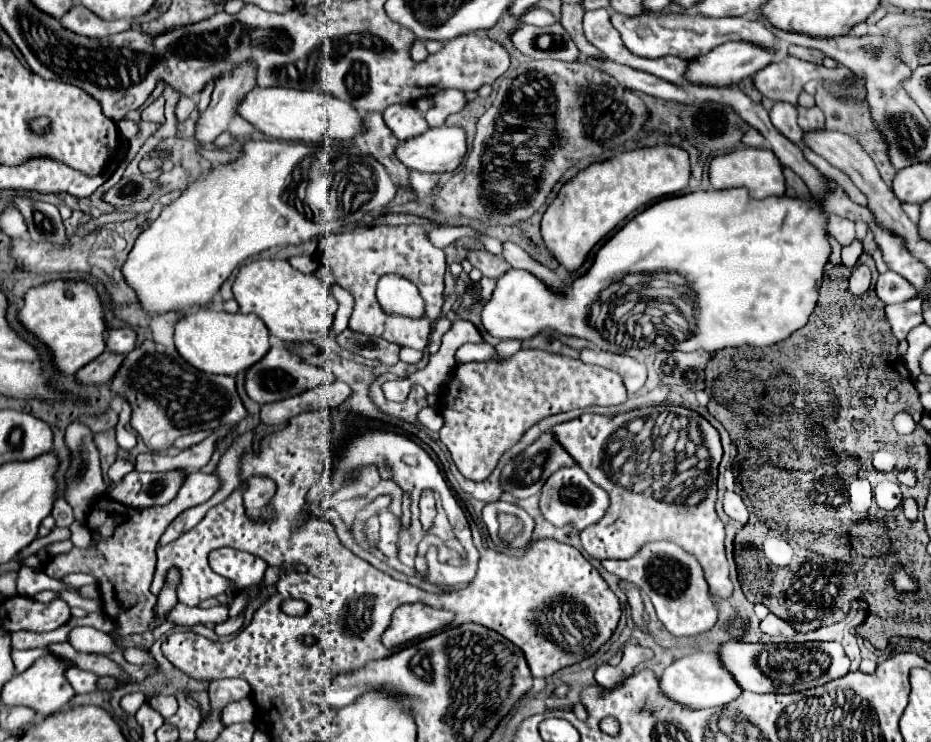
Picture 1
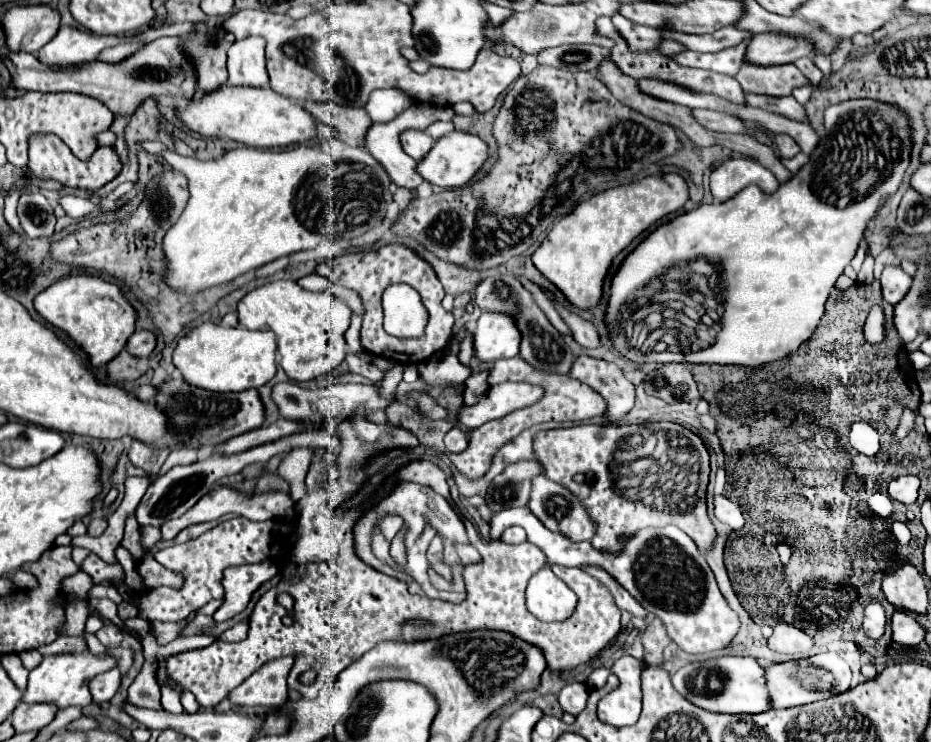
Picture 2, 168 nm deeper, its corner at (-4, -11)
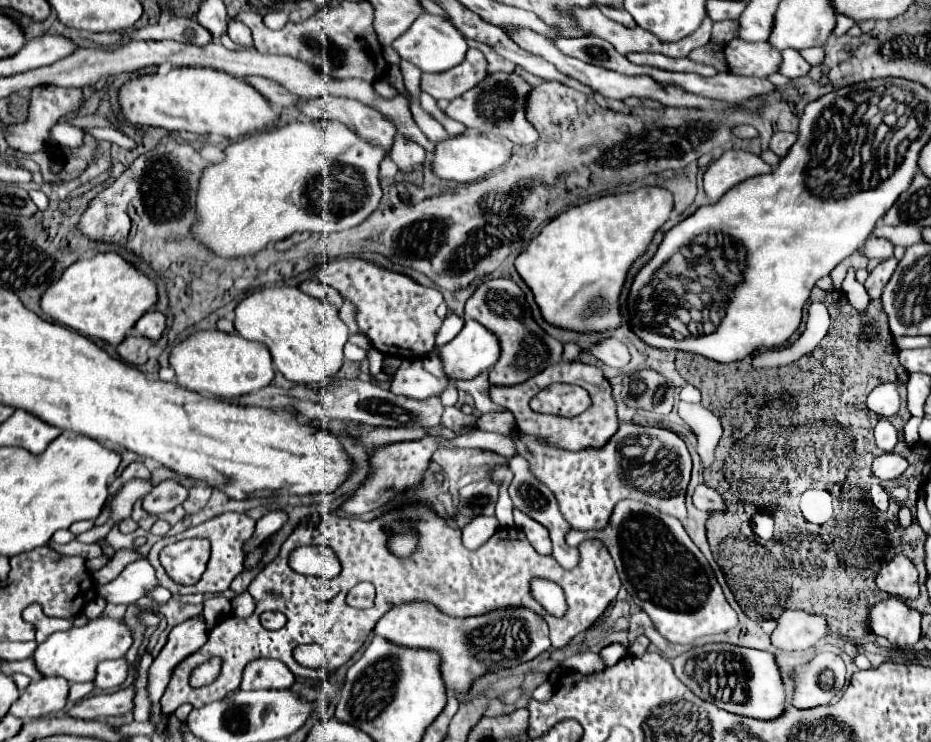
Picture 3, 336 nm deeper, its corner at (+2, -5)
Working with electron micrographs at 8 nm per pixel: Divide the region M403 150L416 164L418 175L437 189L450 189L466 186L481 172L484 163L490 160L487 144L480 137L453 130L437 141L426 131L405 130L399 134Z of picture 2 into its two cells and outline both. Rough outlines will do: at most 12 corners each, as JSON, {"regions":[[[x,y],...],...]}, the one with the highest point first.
{"regions":[[[426,131],[399,134],[403,150],[417,163],[426,158],[434,139]],[[453,130],[416,164],[437,189],[466,186],[490,160],[480,137]]]}

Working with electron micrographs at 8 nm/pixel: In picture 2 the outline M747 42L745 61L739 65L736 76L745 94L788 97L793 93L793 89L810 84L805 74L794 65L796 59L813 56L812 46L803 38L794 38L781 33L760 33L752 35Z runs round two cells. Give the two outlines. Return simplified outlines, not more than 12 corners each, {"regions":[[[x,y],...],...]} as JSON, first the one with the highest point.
{"regions":[[[760,33],[747,40],[744,60],[759,67],[813,56],[803,38]],[[744,61],[736,79],[745,94],[788,97],[810,84],[794,63]]]}

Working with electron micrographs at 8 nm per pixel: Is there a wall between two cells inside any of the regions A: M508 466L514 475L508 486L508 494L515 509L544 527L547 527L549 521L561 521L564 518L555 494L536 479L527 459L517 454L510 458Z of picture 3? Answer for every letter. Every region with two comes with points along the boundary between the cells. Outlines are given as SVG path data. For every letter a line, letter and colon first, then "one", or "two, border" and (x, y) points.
A: one

